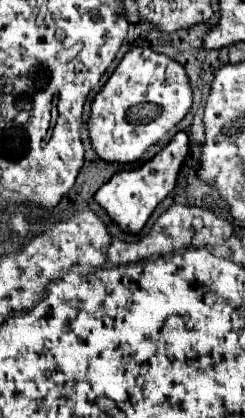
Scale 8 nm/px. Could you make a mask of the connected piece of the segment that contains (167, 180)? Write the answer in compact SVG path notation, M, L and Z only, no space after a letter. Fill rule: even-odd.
M177 132L175 138L155 158L151 158L149 162L145 162L137 170L117 172L107 184L103 184L95 192L93 198L95 198L97 204L101 204L107 210L111 220L117 222L125 232L137 234L137 232L141 232L141 228L145 226L145 222L149 220L149 216L157 208L157 204L167 194L171 194L175 190L181 164L185 162L187 156L189 156L189 134L187 132Z

